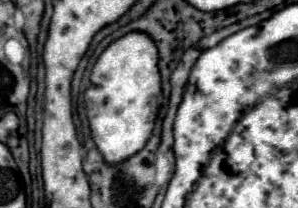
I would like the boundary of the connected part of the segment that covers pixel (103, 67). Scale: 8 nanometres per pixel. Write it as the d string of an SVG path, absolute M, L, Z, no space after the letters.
M129 33L117 41L113 41L97 59L91 71L91 87L85 91L87 105L87 121L91 129L91 137L105 157L105 161L125 161L125 157L133 157L133 153L141 151L149 141L157 117L157 109L161 105L161 77L157 69L157 47L145 33Z

